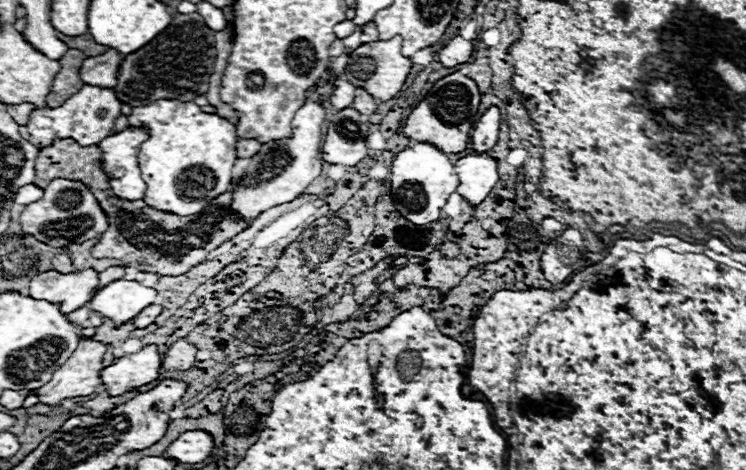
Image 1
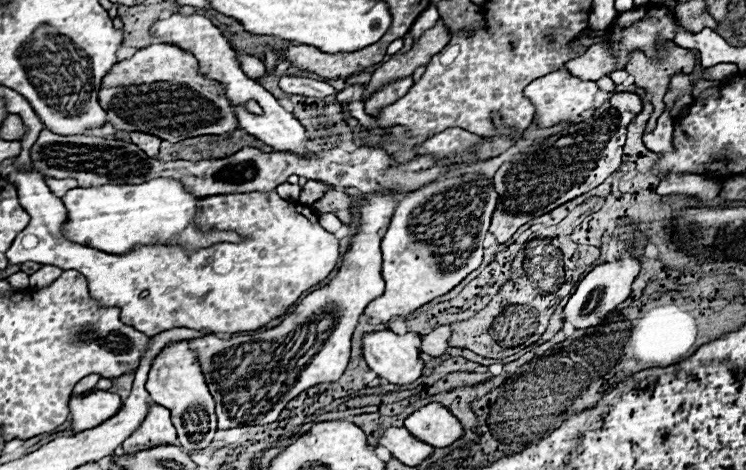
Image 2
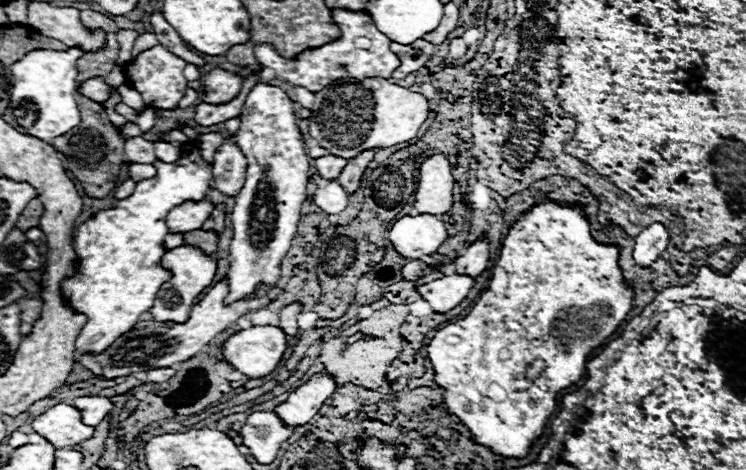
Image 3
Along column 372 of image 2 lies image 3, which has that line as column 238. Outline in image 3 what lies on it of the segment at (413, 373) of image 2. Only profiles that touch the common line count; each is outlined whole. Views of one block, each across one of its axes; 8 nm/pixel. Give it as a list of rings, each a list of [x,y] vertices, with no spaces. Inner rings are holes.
[[[252,326],[226,338],[222,354],[238,372],[252,378],[268,376],[286,352],[286,334],[276,326]]]

